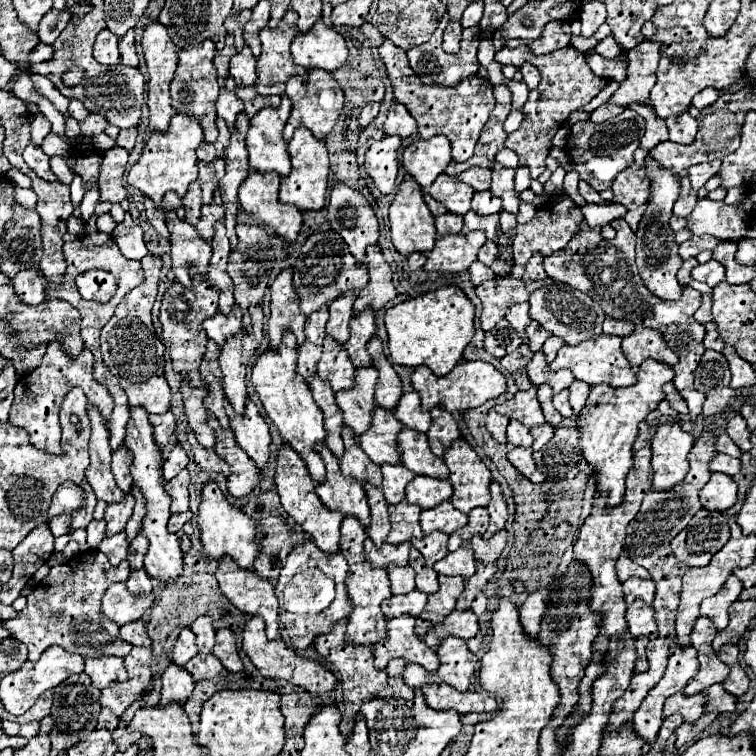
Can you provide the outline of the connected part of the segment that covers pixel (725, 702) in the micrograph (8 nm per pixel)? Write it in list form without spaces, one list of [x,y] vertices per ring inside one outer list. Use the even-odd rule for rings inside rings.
[[[713,685],[707,689],[705,693],[707,697],[707,703],[705,703],[705,711],[735,711],[735,703],[737,703],[737,697],[727,693],[723,689],[723,685]]]

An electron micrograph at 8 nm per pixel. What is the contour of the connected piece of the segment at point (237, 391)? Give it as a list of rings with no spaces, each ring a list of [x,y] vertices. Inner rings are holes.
[[[241,333],[229,339],[223,345],[219,367],[223,371],[223,389],[233,405],[233,409],[241,415],[245,411],[247,401],[247,363],[253,359],[253,349],[257,347],[251,333]],[[245,361],[245,363],[243,363]]]

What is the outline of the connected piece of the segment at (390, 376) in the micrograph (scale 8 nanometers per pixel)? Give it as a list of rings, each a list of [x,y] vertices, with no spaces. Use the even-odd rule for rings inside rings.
[[[377,335],[371,337],[371,341],[367,345],[367,351],[373,359],[373,367],[379,371],[379,381],[377,381],[377,389],[375,389],[375,403],[383,409],[393,411],[397,407],[401,395],[403,395],[401,379],[395,373],[393,365],[387,361],[387,357],[383,353],[383,343]]]

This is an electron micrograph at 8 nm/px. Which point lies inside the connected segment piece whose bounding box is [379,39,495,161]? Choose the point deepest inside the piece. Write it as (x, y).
(459, 113)

